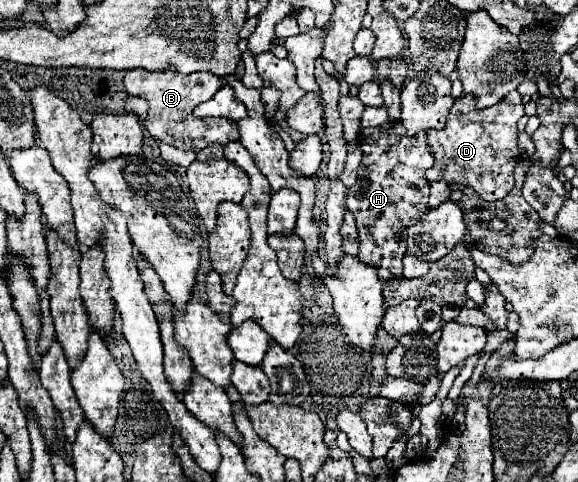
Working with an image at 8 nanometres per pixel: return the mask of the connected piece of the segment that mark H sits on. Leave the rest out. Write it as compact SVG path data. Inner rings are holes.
M389 121L379 127L363 129L361 135L365 141L359 141L363 151L363 161L359 167L357 183L347 191L347 209L355 215L357 231L359 231L359 259L369 265L385 267L395 277L401 275L401 259L407 251L407 229L421 221L421 217L429 211L427 199L429 199L429 181L425 179L425 171L433 165L433 159L429 155L427 137L425 131L419 131L415 137L409 137L405 127L399 121Z

